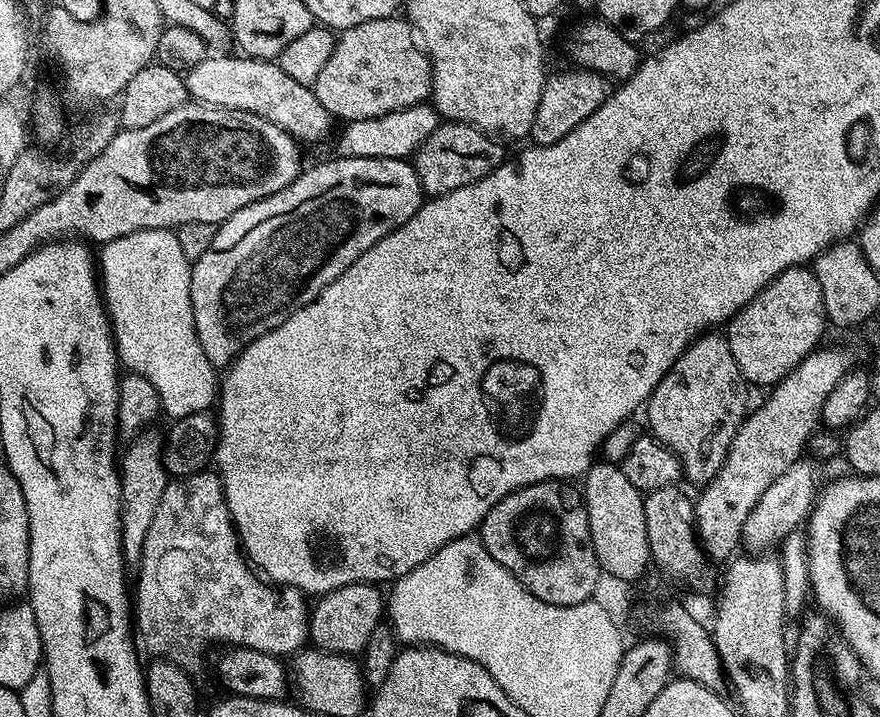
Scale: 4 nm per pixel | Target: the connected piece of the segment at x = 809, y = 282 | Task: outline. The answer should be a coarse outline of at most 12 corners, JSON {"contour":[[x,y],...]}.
{"contour":[[787,268],[728,321],[749,385],[775,386],[823,341],[822,286]]}

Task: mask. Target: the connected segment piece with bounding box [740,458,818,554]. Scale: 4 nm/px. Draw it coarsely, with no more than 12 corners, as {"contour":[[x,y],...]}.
{"contour":[[813,461],[778,474],[740,538],[752,554],[807,521],[818,495]]}

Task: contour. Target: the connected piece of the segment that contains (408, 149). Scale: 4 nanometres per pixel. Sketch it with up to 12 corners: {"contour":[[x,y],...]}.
{"contour":[[431,103],[349,120],[336,152],[411,157],[442,123]]}

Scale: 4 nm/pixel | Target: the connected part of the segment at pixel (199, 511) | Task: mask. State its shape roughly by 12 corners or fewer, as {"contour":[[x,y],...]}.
{"contour":[[215,471],[169,479],[134,628],[188,670],[207,644],[288,658],[309,601],[250,567]]}

